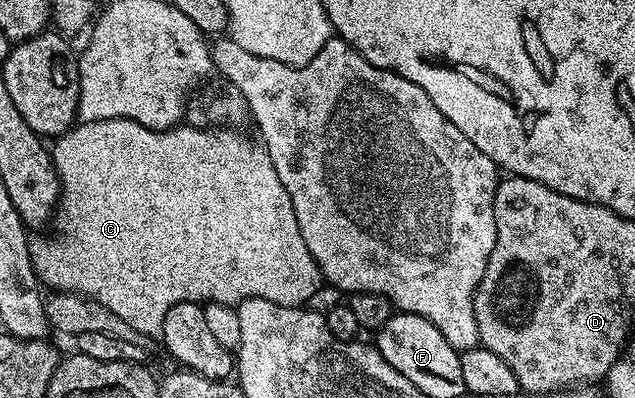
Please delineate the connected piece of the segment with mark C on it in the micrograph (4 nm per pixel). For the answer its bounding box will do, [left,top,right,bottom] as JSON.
[29,117,324,339]

